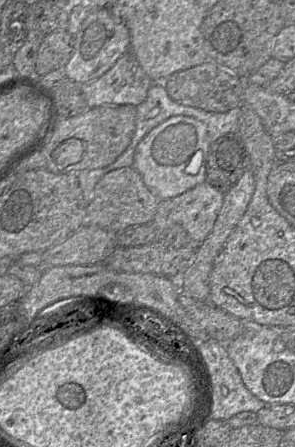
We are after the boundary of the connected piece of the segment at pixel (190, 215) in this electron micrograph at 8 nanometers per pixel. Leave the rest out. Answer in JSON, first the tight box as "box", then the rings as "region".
{"box":[152,182,224,243],"region":[[[206,182],[198,184],[176,197],[160,200],[152,220],[158,229],[158,238],[163,237],[173,225],[179,224],[185,229],[192,243],[202,243],[212,231],[223,201],[224,194]]]}

